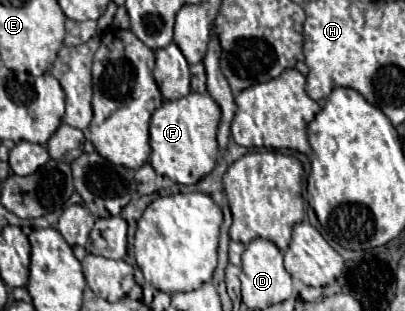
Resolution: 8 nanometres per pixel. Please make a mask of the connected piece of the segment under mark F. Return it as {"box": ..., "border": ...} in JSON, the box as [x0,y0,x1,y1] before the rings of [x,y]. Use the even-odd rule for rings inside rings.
{"box":[150,92,220,186],"border":[[[190,92],[180,100],[166,100],[150,122],[150,164],[160,176],[168,176],[172,182],[192,186],[200,178],[212,172],[218,158],[216,130],[220,122],[220,106],[208,96]]]}

